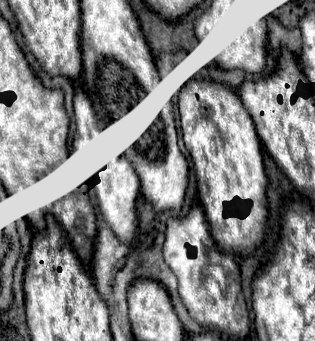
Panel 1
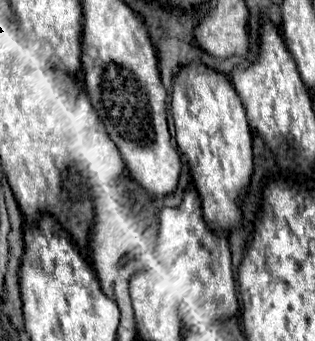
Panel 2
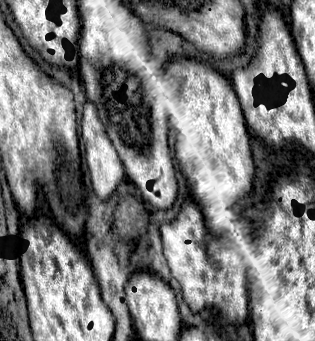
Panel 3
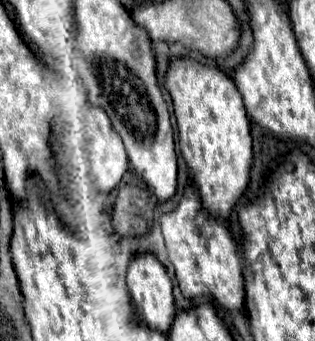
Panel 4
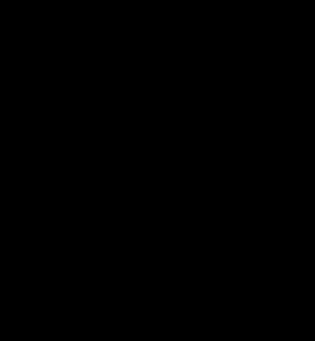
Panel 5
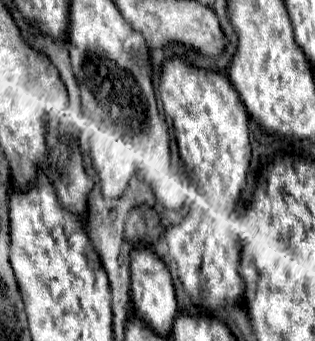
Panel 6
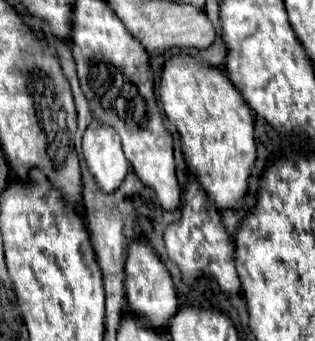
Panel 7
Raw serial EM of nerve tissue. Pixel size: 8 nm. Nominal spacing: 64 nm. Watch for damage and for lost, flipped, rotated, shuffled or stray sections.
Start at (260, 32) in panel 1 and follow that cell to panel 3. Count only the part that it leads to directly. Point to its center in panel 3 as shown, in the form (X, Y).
(219, 28)

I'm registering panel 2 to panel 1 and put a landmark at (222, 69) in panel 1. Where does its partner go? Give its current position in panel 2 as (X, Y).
(216, 56)

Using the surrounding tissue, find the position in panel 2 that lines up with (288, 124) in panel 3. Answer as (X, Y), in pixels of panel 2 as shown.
(287, 118)

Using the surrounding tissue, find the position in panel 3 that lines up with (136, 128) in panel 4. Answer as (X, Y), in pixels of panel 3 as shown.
(129, 133)

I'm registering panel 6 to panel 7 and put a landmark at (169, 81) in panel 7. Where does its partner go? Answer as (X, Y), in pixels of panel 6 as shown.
(169, 78)

